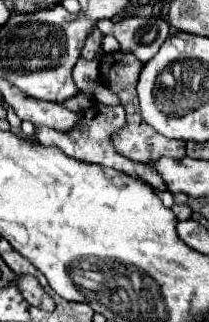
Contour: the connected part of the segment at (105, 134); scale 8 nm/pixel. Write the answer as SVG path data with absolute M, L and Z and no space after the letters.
M95 102L85 114L83 114L83 120L79 122L79 128L73 128L71 132L57 132L57 130L51 130L51 128L41 128L37 132L39 136L39 142L43 146L57 146L59 150L63 150L69 158L75 158L79 162L87 162L87 164L99 164L99 166L107 166L107 168L115 168L123 174L129 174L133 178L141 178L145 180L149 186L153 186L155 190L159 192L167 192L167 186L163 186L163 178L159 178L159 174L155 174L155 170L151 170L151 166L147 164L135 164L131 162L129 158L123 158L121 154L115 152L111 140L113 136L117 134L117 130L125 124L125 110L123 106L115 106L115 108L109 108L105 104L99 104Z

